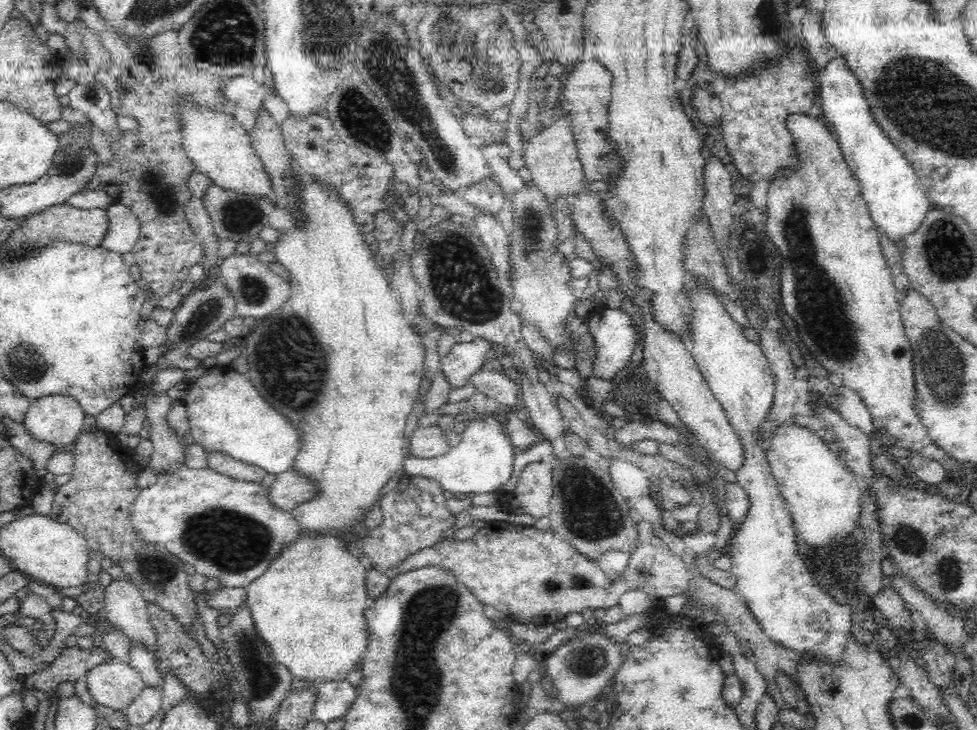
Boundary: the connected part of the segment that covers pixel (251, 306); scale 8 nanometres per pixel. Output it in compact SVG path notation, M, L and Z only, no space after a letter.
M232 254L221 260L218 280L232 292L237 302L236 318L240 321L244 318L264 318L279 309L287 300L290 294L290 285L282 276L278 277L257 256L249 254Z

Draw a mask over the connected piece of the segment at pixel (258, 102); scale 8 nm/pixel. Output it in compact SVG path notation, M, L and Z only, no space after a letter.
M242 75L225 80L225 100L232 101L234 106L246 108L252 114L260 114L266 98L274 96L274 91L263 82L258 82L251 75Z

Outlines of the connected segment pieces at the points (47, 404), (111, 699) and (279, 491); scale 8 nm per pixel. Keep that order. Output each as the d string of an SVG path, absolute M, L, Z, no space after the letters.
M55 394L32 400L23 424L36 440L69 450L79 436L84 418L78 399Z
M114 660L90 670L84 681L96 703L117 711L130 706L146 688L132 666Z
M290 470L276 475L270 486L270 501L273 506L293 511L298 505L318 497L318 483L308 475Z

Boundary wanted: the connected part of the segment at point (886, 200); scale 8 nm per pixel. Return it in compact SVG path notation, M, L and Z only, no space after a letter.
M837 55L819 70L816 81L820 85L824 120L833 130L841 154L860 186L862 200L868 206L879 238L894 244L904 242L921 228L933 208L920 179L873 119L858 81L846 68L841 56Z

